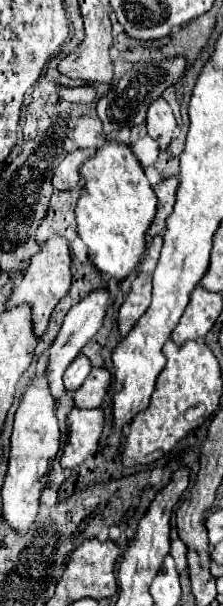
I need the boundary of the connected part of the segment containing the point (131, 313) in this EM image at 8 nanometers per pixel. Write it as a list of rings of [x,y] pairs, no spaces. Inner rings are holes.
[[[157,235],[151,241],[151,247],[139,267],[137,277],[133,279],[131,285],[131,293],[127,295],[125,303],[119,309],[119,331],[121,337],[125,337],[129,333],[129,329],[139,321],[139,317],[149,309],[151,305],[151,279],[153,279],[153,271],[157,267],[157,259],[159,259],[159,251],[163,245],[163,237]]]

